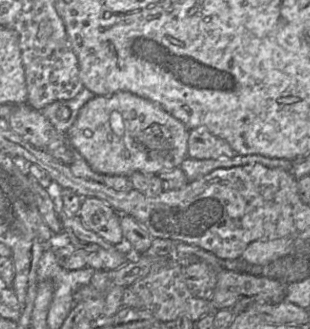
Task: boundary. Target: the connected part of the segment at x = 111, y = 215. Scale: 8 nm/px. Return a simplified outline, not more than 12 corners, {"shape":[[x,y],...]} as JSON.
{"shape":[[96,197],[81,201],[87,228],[110,244],[124,240],[120,215]]}

